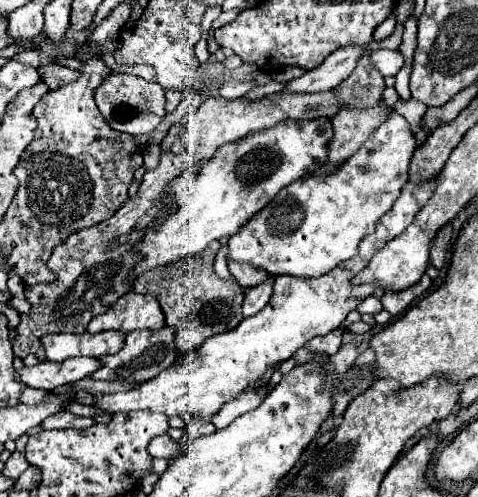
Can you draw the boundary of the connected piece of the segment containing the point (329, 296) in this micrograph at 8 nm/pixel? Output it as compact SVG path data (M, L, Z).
M427 181L423 185L411 185L407 183L399 195L399 199L395 201L395 205L379 219L379 225L377 229L367 235L361 243L359 243L359 253L351 259L351 261L345 261L343 265L335 267L331 273L325 273L321 277L315 277L315 279L299 279L299 277L291 277L291 275L279 275L275 281L273 281L273 295L271 295L271 301L267 303L265 309L261 309L257 315L253 317L247 317L241 321L241 325L237 325L235 329L231 331L225 331L221 335L213 335L209 337L201 347L199 347L199 355L197 359L193 361L185 361L183 357L179 361L175 361L169 369L161 371L157 377L129 389L129 391L119 391L119 393L99 393L99 397L95 397L95 407L109 413L109 415L115 415L115 413L121 413L121 411L139 411L139 409L147 409L147 411L153 411L153 413L163 413L163 415L183 415L183 413L191 413L193 417L197 419L203 419L203 421L211 421L211 417L215 413L219 413L219 409L233 401L243 389L247 389L251 383L255 383L269 367L281 363L281 361L287 361L289 357L293 357L293 353L297 349L301 349L305 345L305 341L313 339L315 335L327 335L329 331L333 329L339 329L347 317L349 311L353 311L357 307L357 303L361 303L365 297L373 295L375 293L375 285L351 285L351 279L363 269L369 265L373 253L377 253L387 241L391 241L393 237L397 237L399 233L403 233L415 213L427 203L427 199L431 197L431 189L433 189L433 181Z

